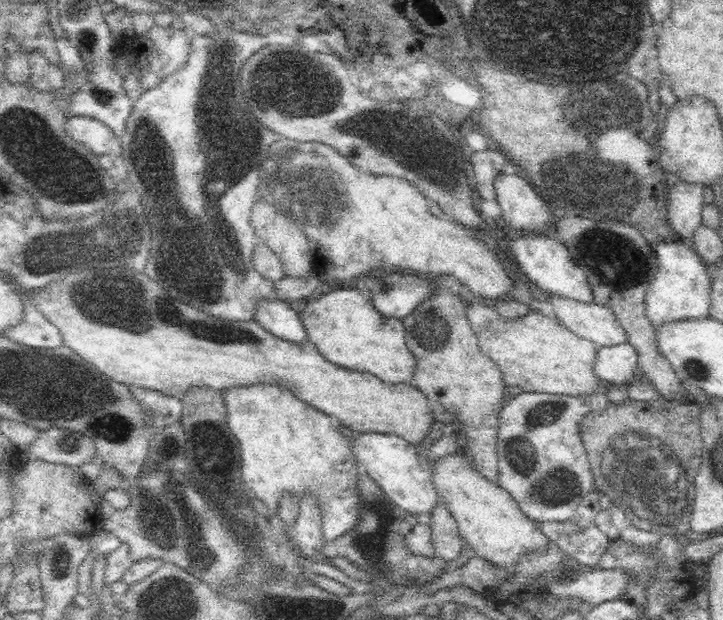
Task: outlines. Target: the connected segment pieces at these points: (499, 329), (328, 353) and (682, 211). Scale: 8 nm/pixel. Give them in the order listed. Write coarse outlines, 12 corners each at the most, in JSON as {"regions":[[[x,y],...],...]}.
{"regions":[[[468,304],[480,350],[506,386],[586,396],[608,390],[598,344],[558,320]],[[360,290],[316,294],[298,310],[332,364],[412,384],[400,318]],[[682,182],[666,190],[670,230],[690,244],[704,224],[704,186]]]}

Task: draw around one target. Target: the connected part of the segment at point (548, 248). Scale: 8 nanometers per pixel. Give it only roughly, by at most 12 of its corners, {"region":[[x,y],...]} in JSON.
{"region":[[544,236],[514,238],[522,272],[546,292],[594,302],[570,250]]}

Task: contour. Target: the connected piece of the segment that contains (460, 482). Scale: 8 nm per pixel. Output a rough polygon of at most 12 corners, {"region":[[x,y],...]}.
{"region":[[468,454],[432,468],[462,540],[510,568],[550,538]]}

